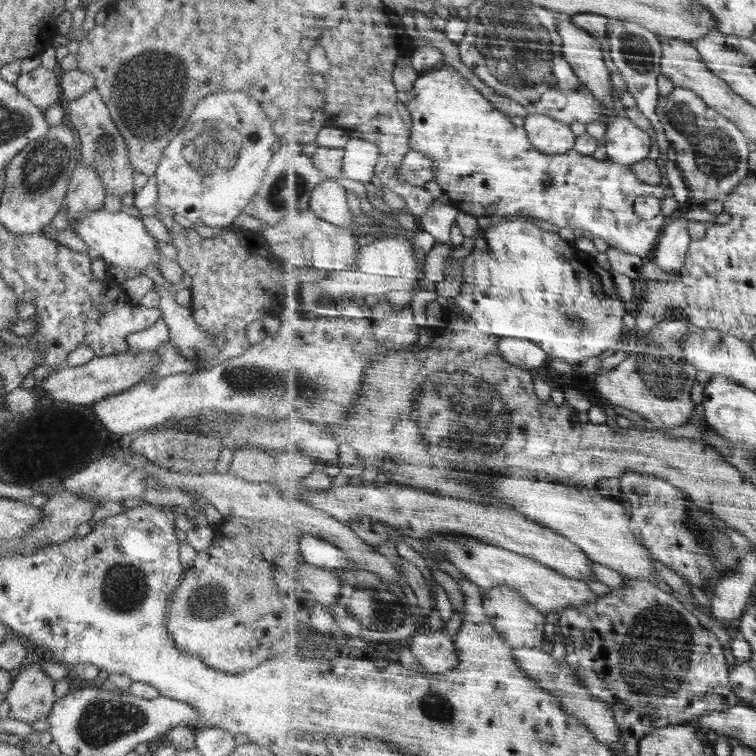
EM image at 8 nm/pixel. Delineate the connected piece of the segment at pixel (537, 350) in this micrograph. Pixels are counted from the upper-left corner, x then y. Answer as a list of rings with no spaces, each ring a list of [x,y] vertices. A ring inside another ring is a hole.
[[[504,337],[500,342],[500,349],[506,360],[527,369],[542,368],[552,359],[542,345],[525,339]]]

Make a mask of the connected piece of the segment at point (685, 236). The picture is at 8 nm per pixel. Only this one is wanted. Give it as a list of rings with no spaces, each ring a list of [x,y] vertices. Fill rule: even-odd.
[[[679,214],[669,221],[652,259],[666,273],[682,274],[691,243],[690,220]]]

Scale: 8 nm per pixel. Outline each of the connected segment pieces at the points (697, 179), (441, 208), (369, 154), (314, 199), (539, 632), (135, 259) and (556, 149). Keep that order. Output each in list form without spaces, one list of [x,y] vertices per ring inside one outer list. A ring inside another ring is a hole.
[[[675,87],[670,94],[660,96],[658,114],[670,144],[677,151],[678,164],[684,171],[691,196],[699,205],[712,200],[726,202],[739,188],[742,181],[755,174],[750,166],[752,148],[750,148],[748,136],[727,115],[720,114],[719,110],[712,108],[695,90]]]
[[[436,200],[430,212],[422,218],[423,228],[438,238],[439,242],[453,247],[452,228],[461,211],[455,203],[443,204],[440,200]]]
[[[351,138],[344,147],[347,150],[344,158],[344,176],[362,183],[372,182],[377,174],[378,162],[382,149],[376,142]]]
[[[327,178],[311,196],[311,209],[320,218],[343,227],[353,227],[356,217],[348,204],[348,192],[337,179]]]
[[[496,586],[492,590],[486,590],[484,597],[485,609],[492,619],[492,623],[500,634],[507,639],[508,643],[520,647],[536,648],[546,640],[546,623],[547,615],[542,614],[536,606],[532,606],[528,598],[524,598],[522,592],[518,592],[516,588],[508,588],[508,586]]]
[[[103,208],[90,210],[69,226],[88,246],[90,258],[102,258],[108,266],[124,270],[145,271],[148,268],[159,268],[161,262],[158,240],[150,235],[141,217],[120,212],[108,212]]]
[[[529,114],[525,118],[532,144],[548,154],[564,154],[575,148],[579,136],[572,125],[546,114]]]

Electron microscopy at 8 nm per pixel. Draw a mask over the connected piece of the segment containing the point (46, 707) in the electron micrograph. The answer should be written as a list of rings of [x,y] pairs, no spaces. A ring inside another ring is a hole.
[[[42,662],[20,668],[5,694],[10,716],[28,724],[46,719],[57,699],[54,684],[55,681],[42,668]]]

